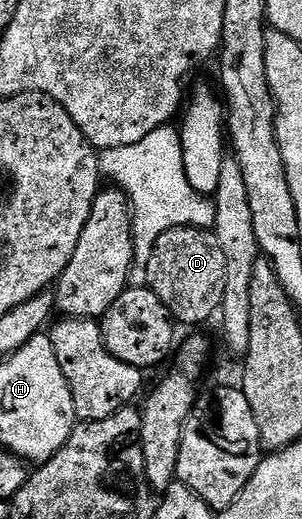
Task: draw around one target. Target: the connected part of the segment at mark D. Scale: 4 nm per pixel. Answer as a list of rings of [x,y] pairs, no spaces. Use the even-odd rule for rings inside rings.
[[[182,225],[181,227],[173,227],[169,231],[165,231],[159,236],[157,243],[153,243],[153,255],[149,255],[146,288],[151,289],[153,295],[157,295],[157,299],[161,299],[161,303],[165,303],[165,307],[171,312],[172,317],[175,318],[180,326],[203,325],[214,313],[216,316],[222,310],[223,300],[225,299],[225,275],[229,275],[229,267],[225,267],[225,250],[221,247],[217,235],[211,229],[198,229],[192,225]]]

